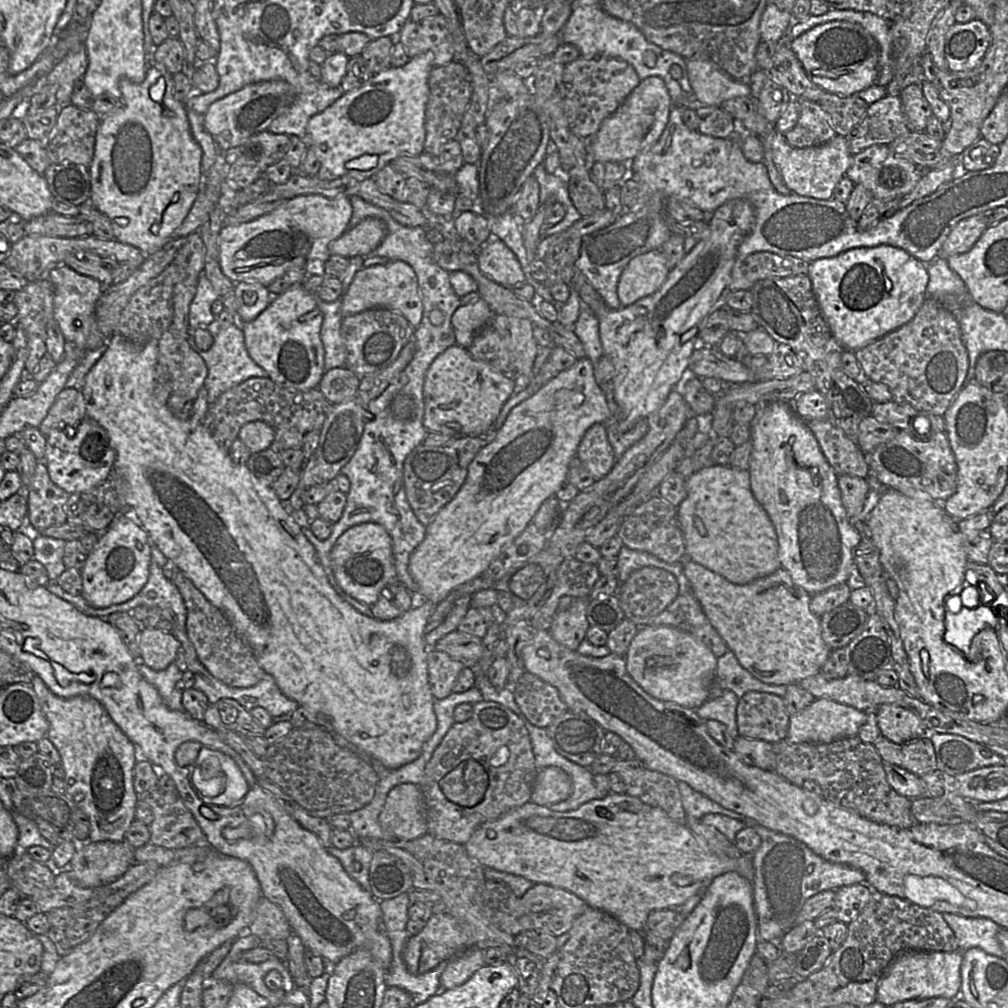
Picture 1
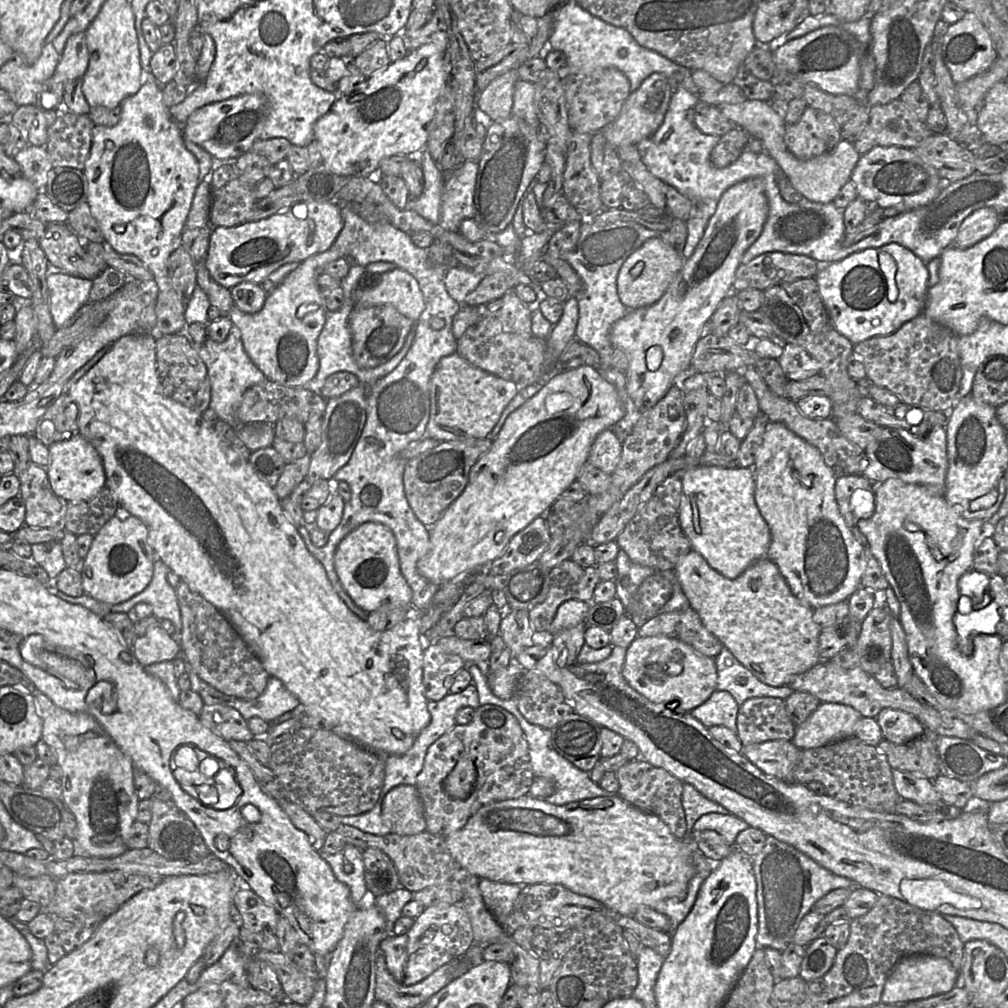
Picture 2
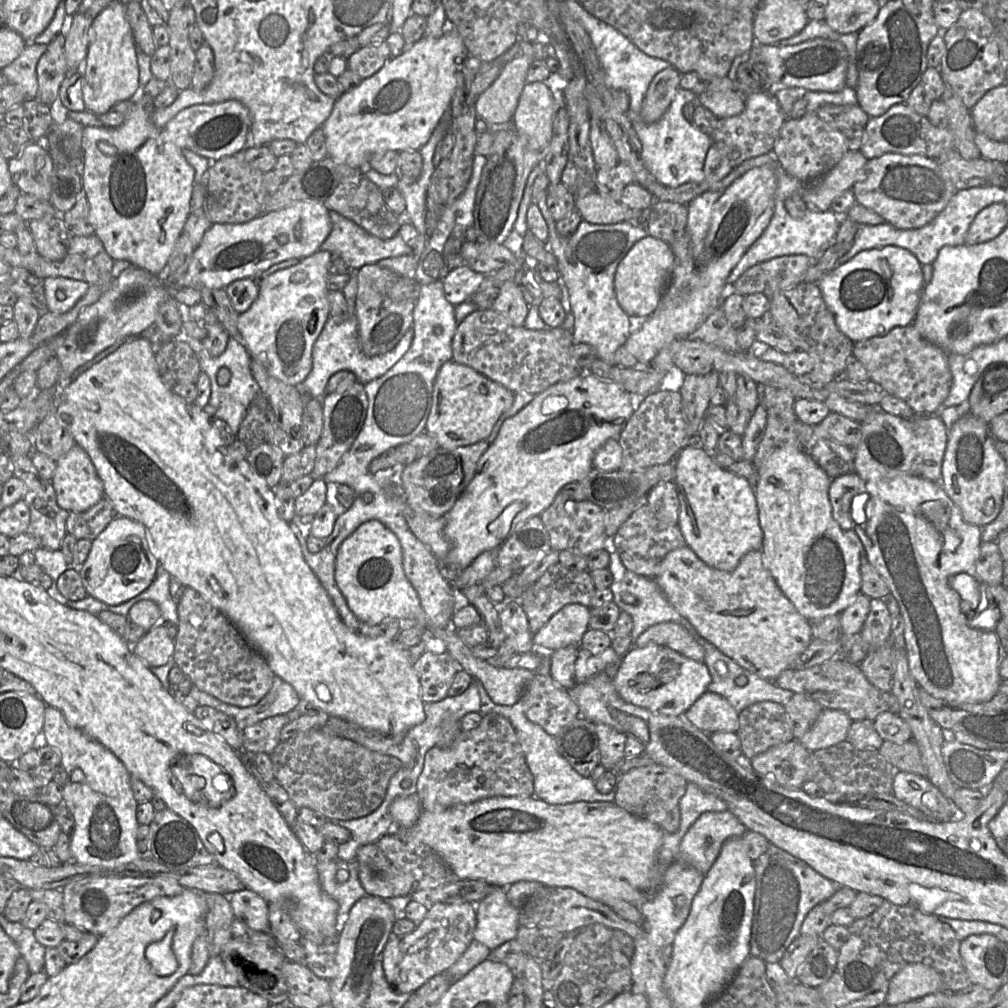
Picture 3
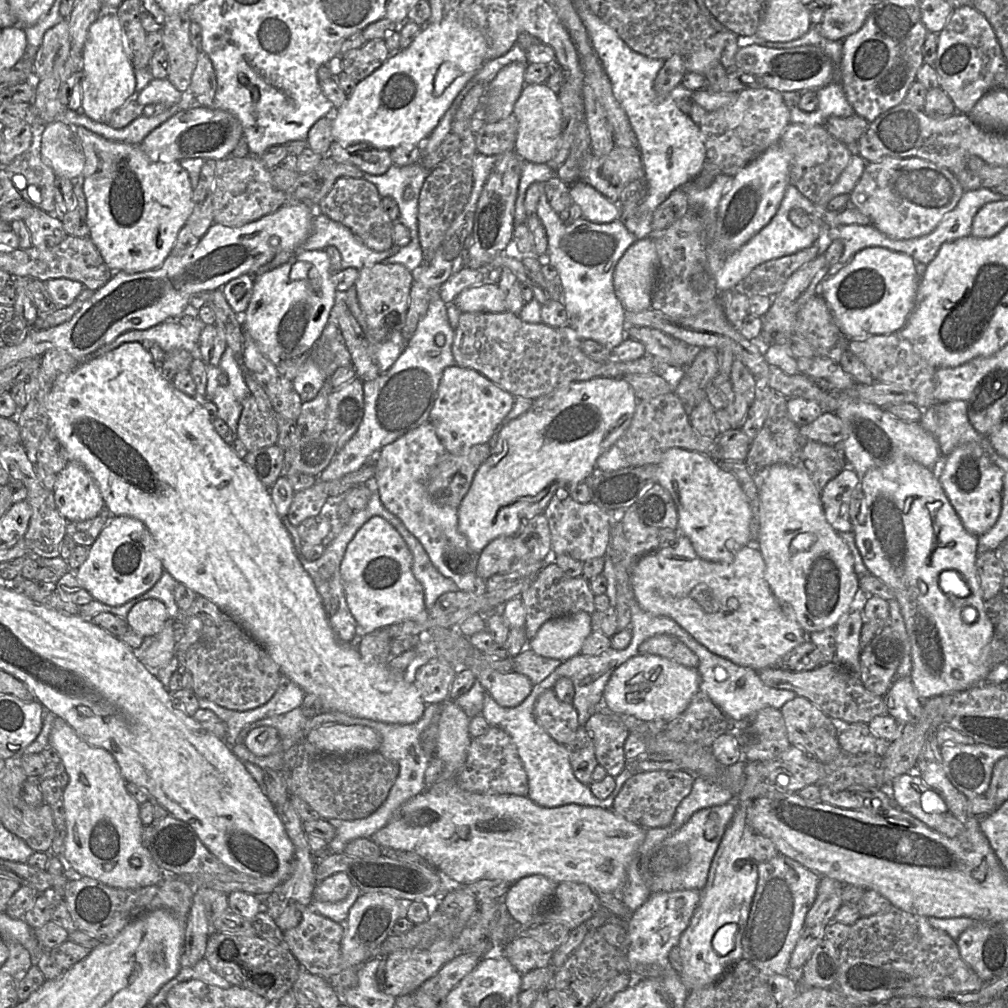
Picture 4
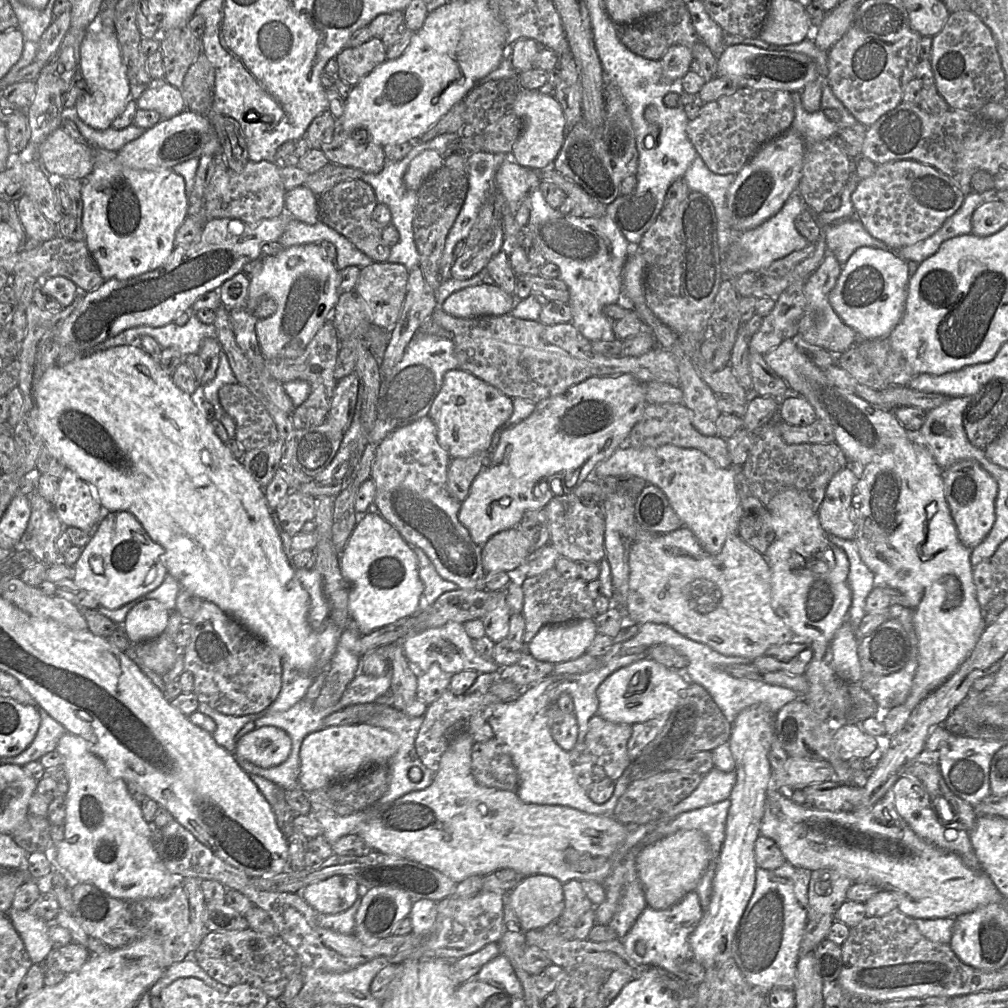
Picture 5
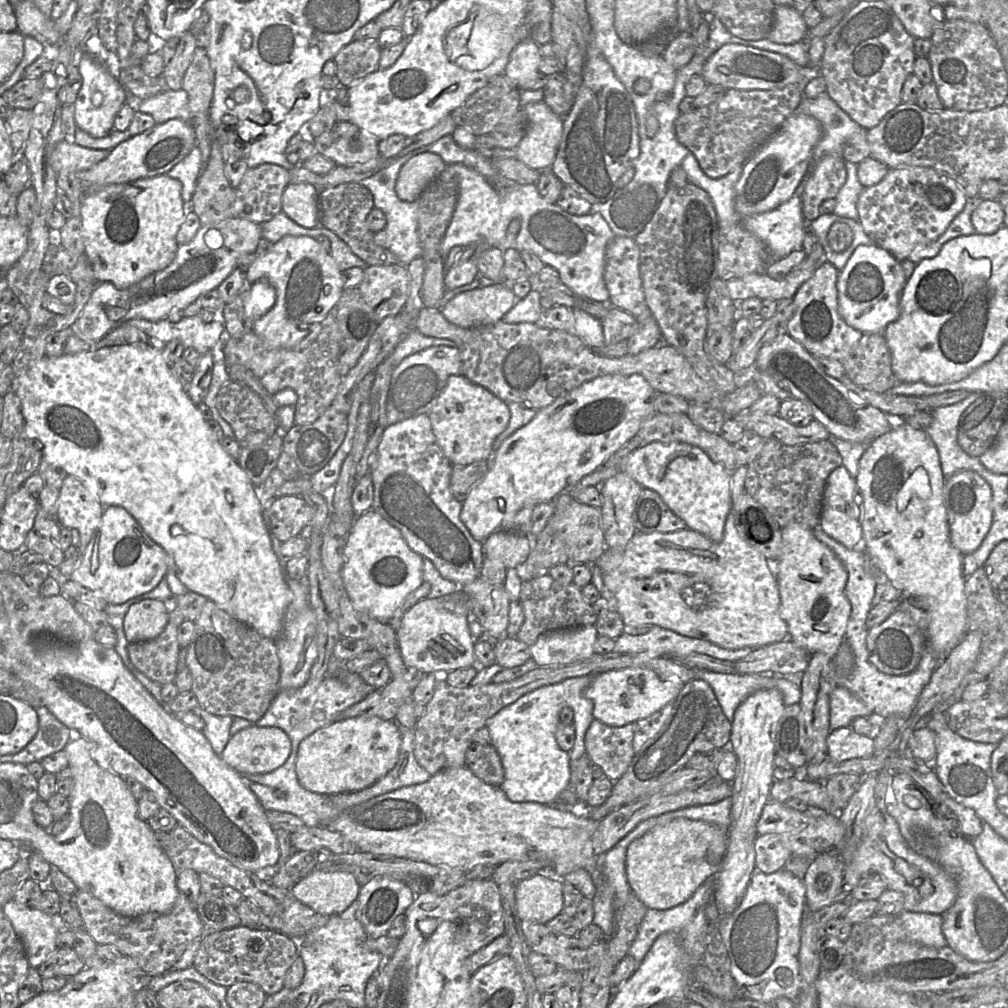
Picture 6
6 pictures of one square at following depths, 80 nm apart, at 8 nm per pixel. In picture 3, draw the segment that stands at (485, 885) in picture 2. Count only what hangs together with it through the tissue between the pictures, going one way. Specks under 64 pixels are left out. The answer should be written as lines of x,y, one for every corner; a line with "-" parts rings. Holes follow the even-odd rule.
494,887
484,899
476,905
477,923
474,931
474,939
483,943
490,950
494,950
503,943
516,938
519,930
520,908
513,906
507,899
506,888

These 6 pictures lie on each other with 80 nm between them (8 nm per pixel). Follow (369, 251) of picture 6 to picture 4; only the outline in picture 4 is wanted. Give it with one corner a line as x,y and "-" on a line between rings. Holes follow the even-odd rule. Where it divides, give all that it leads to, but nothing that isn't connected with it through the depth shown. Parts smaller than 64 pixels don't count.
353,177
339,178
328,194
318,203
317,213
348,227
370,249
385,251
393,246
393,225
389,215
382,207
382,197
377,187
363,179

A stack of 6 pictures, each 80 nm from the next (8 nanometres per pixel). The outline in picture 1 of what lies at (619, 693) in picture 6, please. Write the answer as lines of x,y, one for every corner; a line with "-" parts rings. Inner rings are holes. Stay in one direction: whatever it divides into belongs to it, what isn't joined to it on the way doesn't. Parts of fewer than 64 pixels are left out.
669,626
639,627
625,661
628,674
650,696
687,709
697,709
708,700
717,667
716,656
705,644
690,633

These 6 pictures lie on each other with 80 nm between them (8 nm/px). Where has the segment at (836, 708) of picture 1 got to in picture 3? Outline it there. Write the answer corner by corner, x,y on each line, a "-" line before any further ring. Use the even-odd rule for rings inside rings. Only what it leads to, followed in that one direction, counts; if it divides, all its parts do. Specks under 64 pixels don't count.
823,708
799,742
810,752
836,745
846,740
852,722
843,711

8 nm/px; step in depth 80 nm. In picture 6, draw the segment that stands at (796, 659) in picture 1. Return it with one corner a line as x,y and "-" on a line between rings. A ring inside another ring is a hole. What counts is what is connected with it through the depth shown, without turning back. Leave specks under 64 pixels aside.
737,466
736,469
731,472
730,489
732,508
726,518
724,535
720,542
713,542
703,534
691,530
688,527
669,533
645,533
636,531
630,542
623,550
606,549
605,552
596,561
595,565
593,566
600,568
604,585
607,588
607,595
612,601
612,607
621,615
626,627
659,626
664,629
672,630
686,637
706,640
722,648
732,650
744,647
756,649
772,643
780,642
785,639
789,639
787,625
779,613
780,596
773,564
772,562
768,561
758,550
742,539
738,534
737,528
735,526
733,507
739,496
744,491
746,491
746,474
747,466

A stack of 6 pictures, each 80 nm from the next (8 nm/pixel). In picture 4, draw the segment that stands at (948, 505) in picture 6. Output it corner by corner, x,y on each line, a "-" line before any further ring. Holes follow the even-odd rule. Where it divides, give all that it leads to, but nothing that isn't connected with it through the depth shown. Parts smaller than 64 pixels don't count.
976,443
958,446
943,457
938,478
965,529
976,536
987,532
997,521
1001,511
1003,471

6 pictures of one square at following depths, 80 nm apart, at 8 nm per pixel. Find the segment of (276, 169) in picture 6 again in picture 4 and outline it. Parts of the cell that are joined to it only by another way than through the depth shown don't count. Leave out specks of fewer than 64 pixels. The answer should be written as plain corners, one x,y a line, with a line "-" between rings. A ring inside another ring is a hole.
229,156
216,161
212,194
214,222
229,227
242,226
277,211
287,203
287,193
275,187
271,170
256,156

